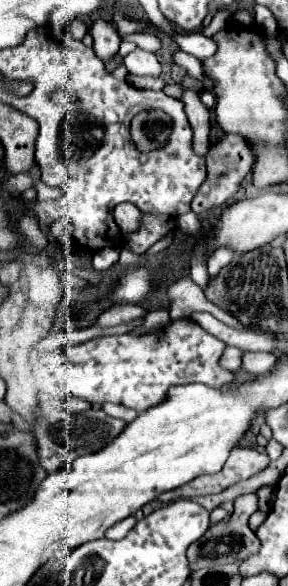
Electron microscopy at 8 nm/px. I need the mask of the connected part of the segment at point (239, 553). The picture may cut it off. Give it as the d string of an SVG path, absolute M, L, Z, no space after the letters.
M241 494L235 498L235 510L233 514L219 522L219 524L211 524L211 528L205 532L205 536L201 540L197 540L195 544L189 546L187 550L187 558L189 558L189 564L193 570L199 570L199 568L211 568L215 564L231 564L231 562L243 562L247 560L249 556L257 554L259 552L259 540L255 536L255 532L247 526L247 520L249 516L257 510L257 494Z

